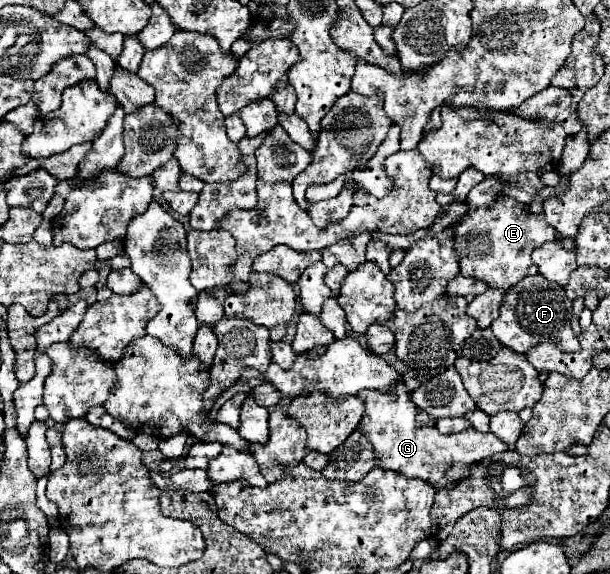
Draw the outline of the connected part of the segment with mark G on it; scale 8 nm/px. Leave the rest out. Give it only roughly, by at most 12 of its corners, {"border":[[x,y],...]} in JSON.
{"border":[[401,378],[361,390],[375,466],[435,490],[509,450],[491,432],[417,422]]}

